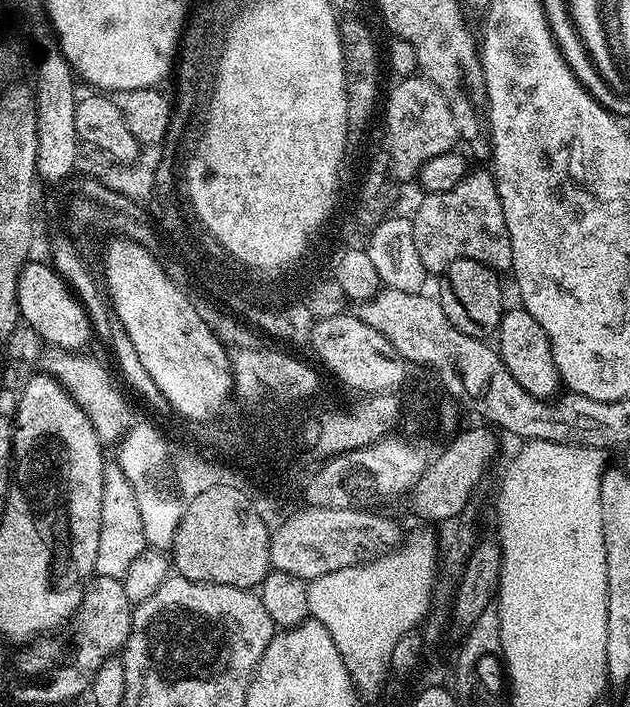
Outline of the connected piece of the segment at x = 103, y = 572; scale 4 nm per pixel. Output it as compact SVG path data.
M110 458L105 461L102 478L102 525L99 527L95 573L102 577L123 579L134 558L147 549L145 530L133 487L117 459Z

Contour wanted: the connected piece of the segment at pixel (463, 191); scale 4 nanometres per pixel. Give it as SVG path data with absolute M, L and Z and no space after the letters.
M469 171L456 186L451 187L445 192L429 192L423 197L425 200L416 208L416 213L411 213L412 229L414 230L414 247L418 249L418 258L422 258L422 266L430 274L443 273L450 262L461 260L462 258L470 258L474 262L482 262L487 268L492 268L497 274L504 274L511 269L512 266L512 247L510 246L510 234L506 230L506 218L502 214L502 202L498 198L498 190L496 189L496 179L492 177L491 171L476 172Z

